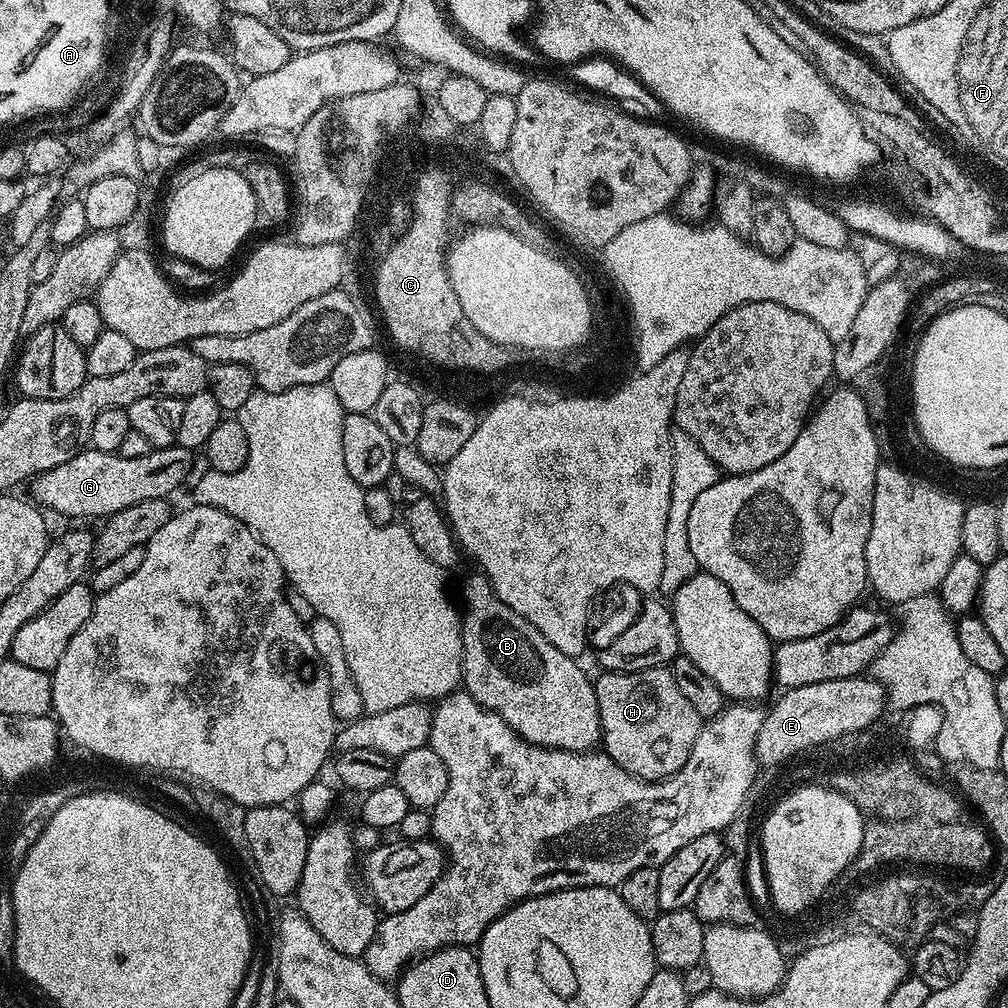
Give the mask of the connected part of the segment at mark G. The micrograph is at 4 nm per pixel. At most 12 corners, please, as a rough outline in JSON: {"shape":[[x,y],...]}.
{"shape":[[91,446],[31,481],[64,516],[113,516],[168,498],[193,449],[122,458]]}

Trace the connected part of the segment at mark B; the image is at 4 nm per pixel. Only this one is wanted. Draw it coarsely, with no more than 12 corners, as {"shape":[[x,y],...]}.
{"shape":[[484,573],[460,588],[463,691],[526,742],[601,743],[596,685]]}

